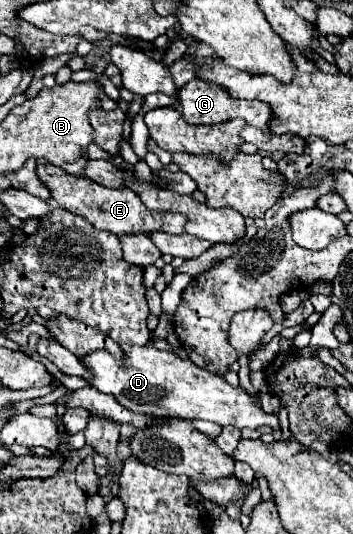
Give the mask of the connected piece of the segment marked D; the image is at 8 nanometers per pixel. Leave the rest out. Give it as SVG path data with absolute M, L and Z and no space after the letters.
M122 345L126 359L124 361L116 361L110 353L106 351L96 351L88 357L82 359L82 363L92 371L94 379L90 385L94 385L100 391L110 391L124 407L132 407L134 411L140 413L154 413L154 407L170 407L170 411L178 411L180 419L202 419L202 421L212 421L218 423L220 427L236 427L236 429L258 429L258 427L272 427L272 429L280 429L280 421L276 413L266 413L262 409L262 405L256 403L256 397L250 395L246 389L242 387L232 387L230 383L224 381L224 377L202 371L202 367L194 367L194 363L190 363L190 359L180 359L174 353L168 351L158 351L156 347L136 347L136 345Z

